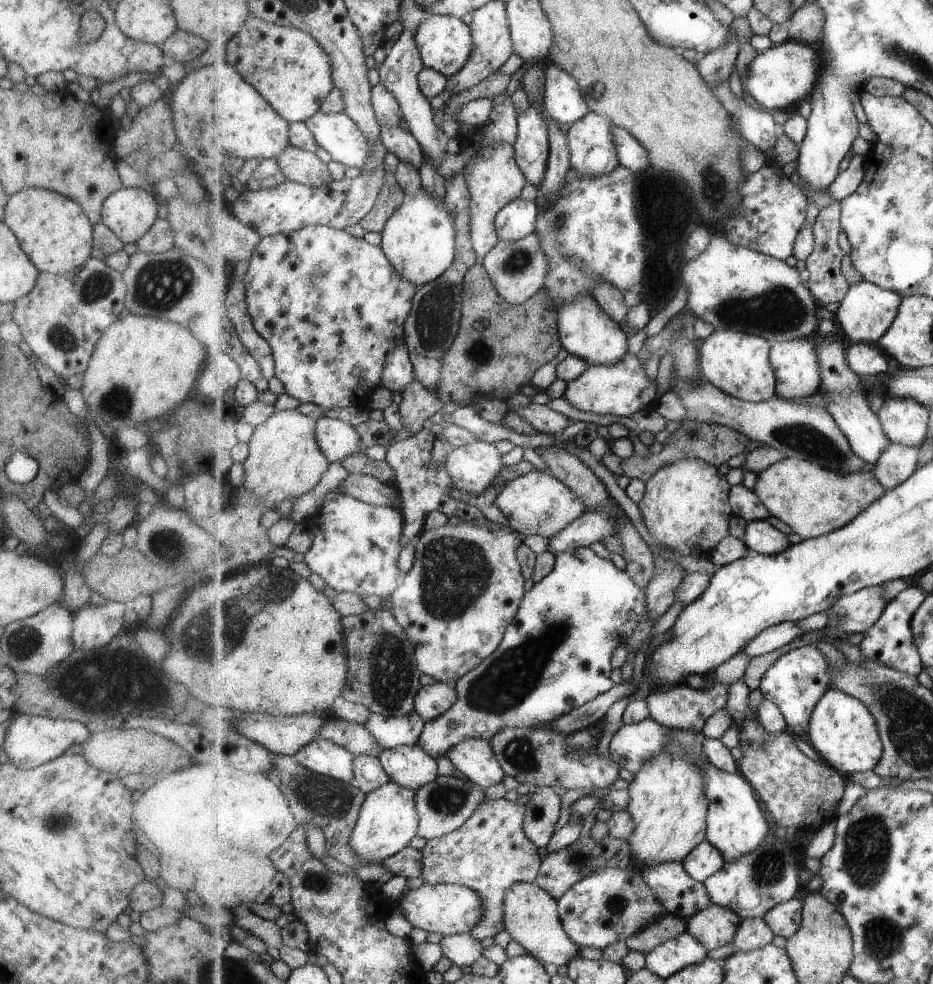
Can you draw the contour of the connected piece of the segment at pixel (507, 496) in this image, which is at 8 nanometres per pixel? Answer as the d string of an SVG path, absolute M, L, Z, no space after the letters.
M534 471L513 480L496 499L498 507L509 521L511 528L527 537L540 535L553 539L588 511L584 499L554 475Z

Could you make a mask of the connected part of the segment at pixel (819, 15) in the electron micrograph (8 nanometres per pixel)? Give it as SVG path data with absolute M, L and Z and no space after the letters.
M817 1L812 4L807 3L799 8L787 24L789 38L797 42L803 42L807 46L818 45L823 26L825 26L825 12Z

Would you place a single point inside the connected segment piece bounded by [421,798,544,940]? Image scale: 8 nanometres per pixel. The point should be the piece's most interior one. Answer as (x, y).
(492, 852)

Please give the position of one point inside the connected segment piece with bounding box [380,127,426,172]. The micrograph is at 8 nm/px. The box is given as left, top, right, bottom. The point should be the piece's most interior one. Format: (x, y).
(404, 145)

